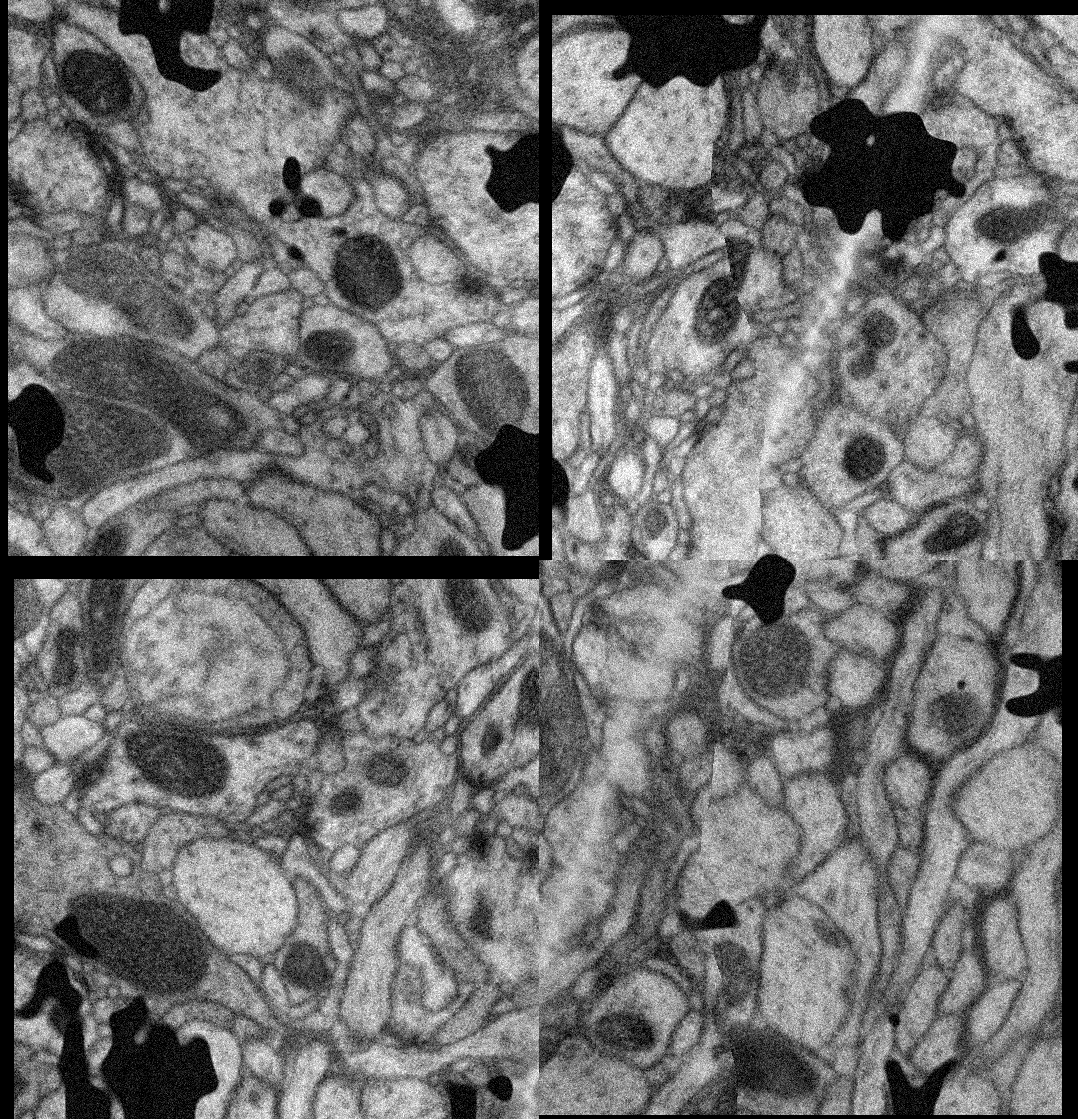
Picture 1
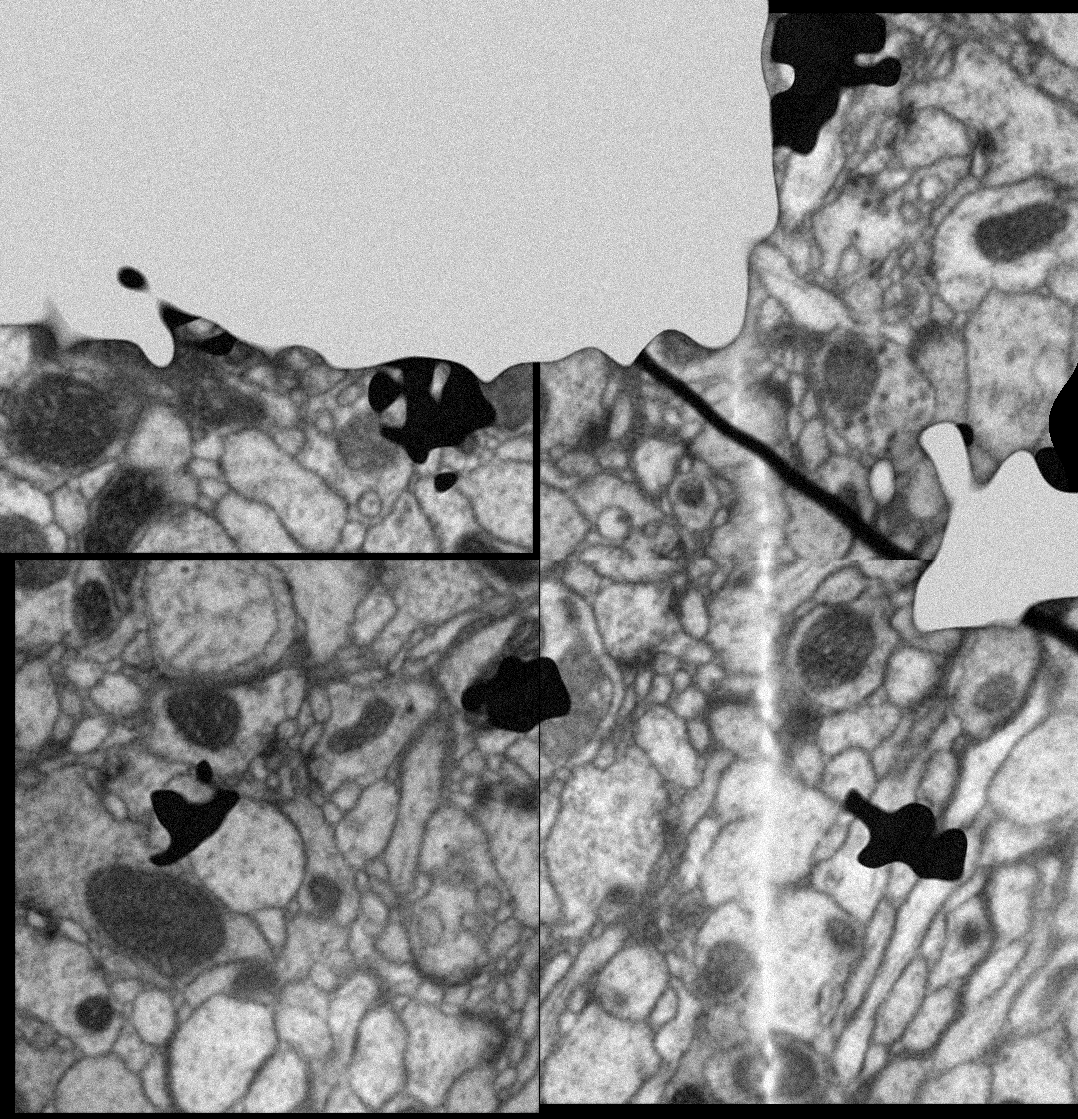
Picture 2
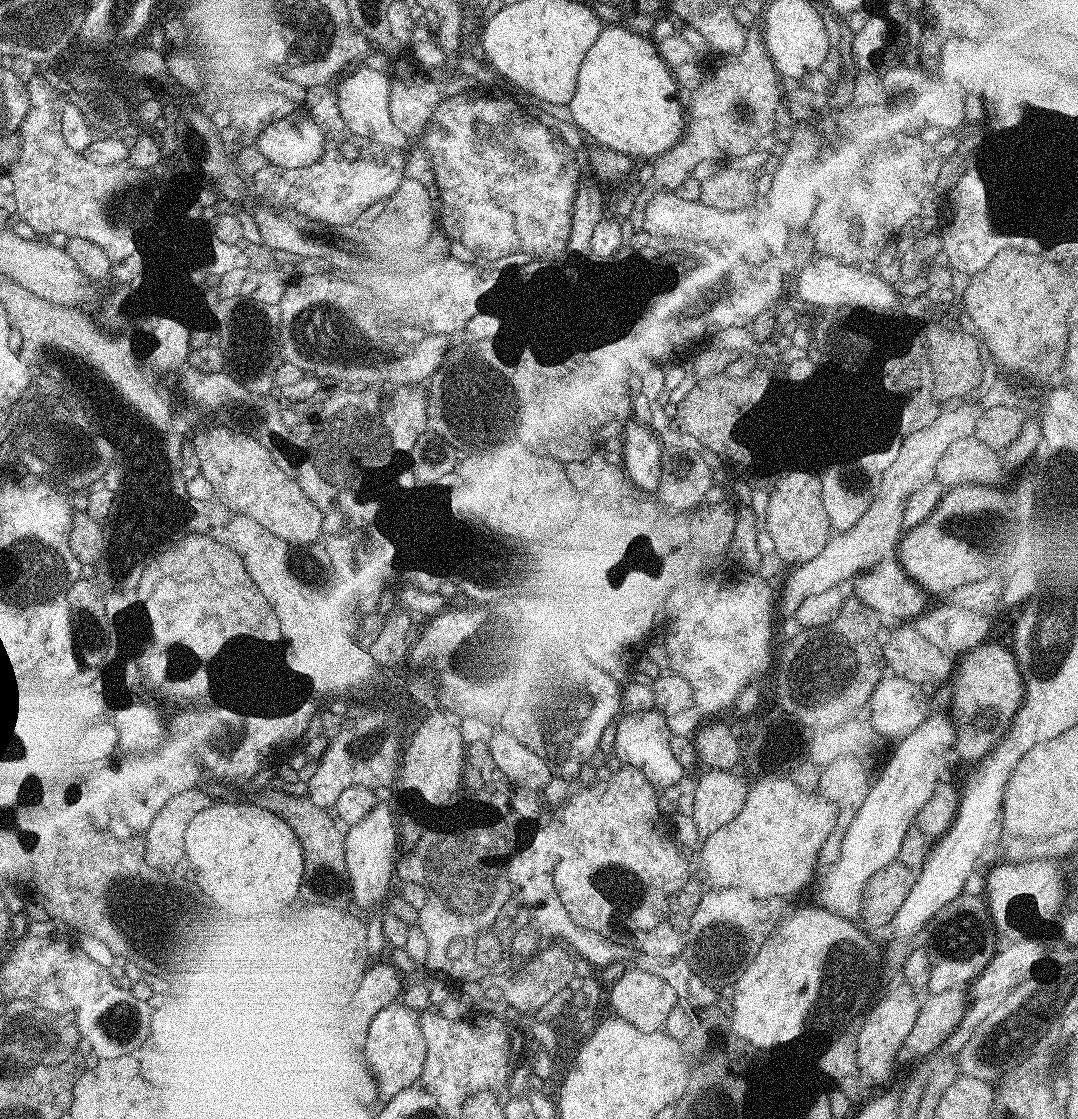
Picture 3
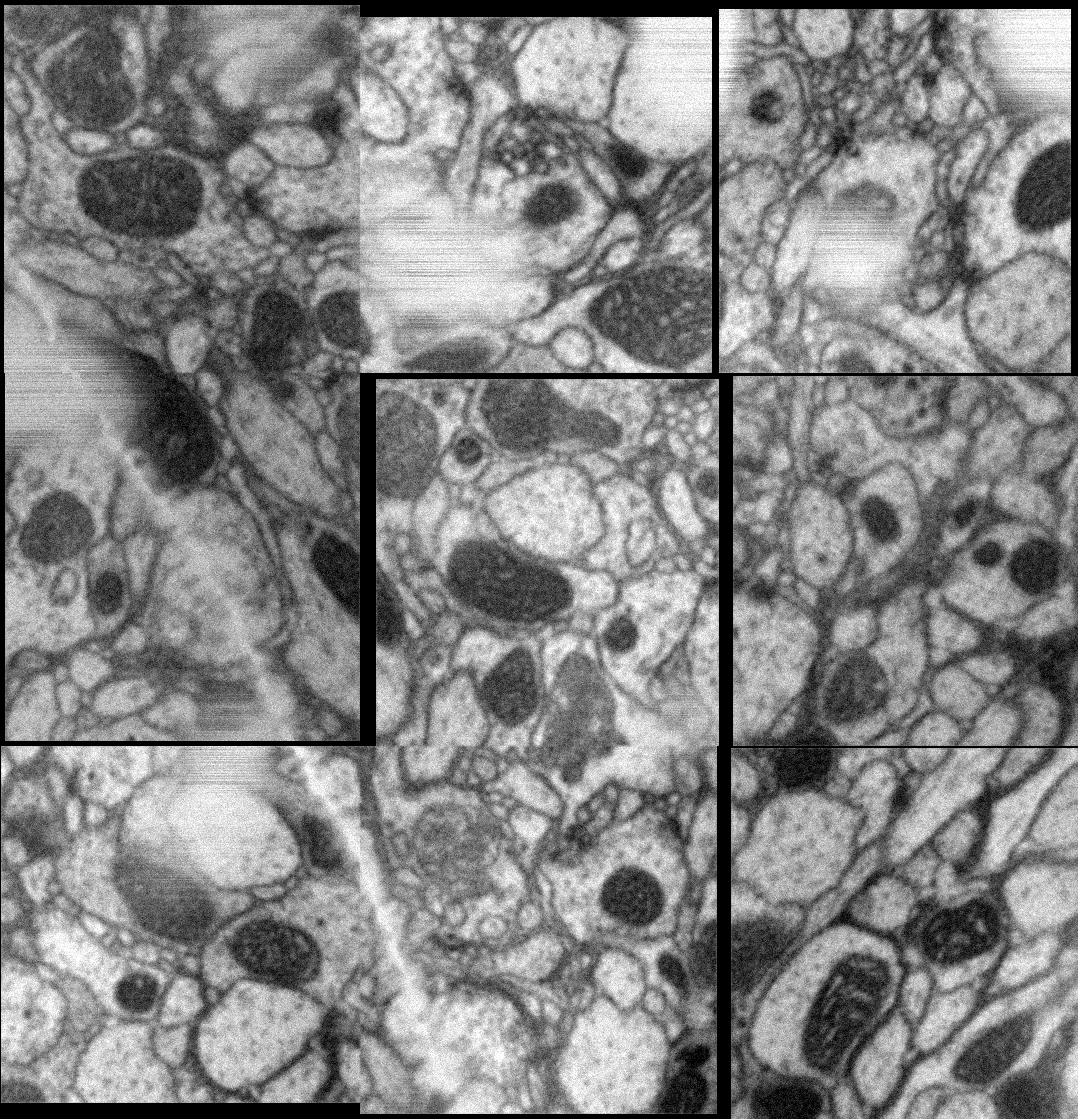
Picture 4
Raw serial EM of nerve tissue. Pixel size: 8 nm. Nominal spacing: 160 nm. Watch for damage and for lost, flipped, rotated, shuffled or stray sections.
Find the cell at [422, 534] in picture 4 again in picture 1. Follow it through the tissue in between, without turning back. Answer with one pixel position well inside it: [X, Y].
[439, 434]

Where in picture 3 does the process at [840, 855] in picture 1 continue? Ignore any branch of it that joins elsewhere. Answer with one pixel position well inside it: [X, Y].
[908, 782]

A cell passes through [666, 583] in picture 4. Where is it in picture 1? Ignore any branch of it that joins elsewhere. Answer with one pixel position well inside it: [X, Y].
[608, 665]

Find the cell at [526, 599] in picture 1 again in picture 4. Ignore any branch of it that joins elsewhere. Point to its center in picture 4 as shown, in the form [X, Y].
[554, 513]

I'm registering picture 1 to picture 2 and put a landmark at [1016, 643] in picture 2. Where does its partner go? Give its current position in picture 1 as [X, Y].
[975, 664]

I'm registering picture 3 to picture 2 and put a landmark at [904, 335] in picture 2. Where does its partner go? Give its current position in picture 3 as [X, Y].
[908, 301]

